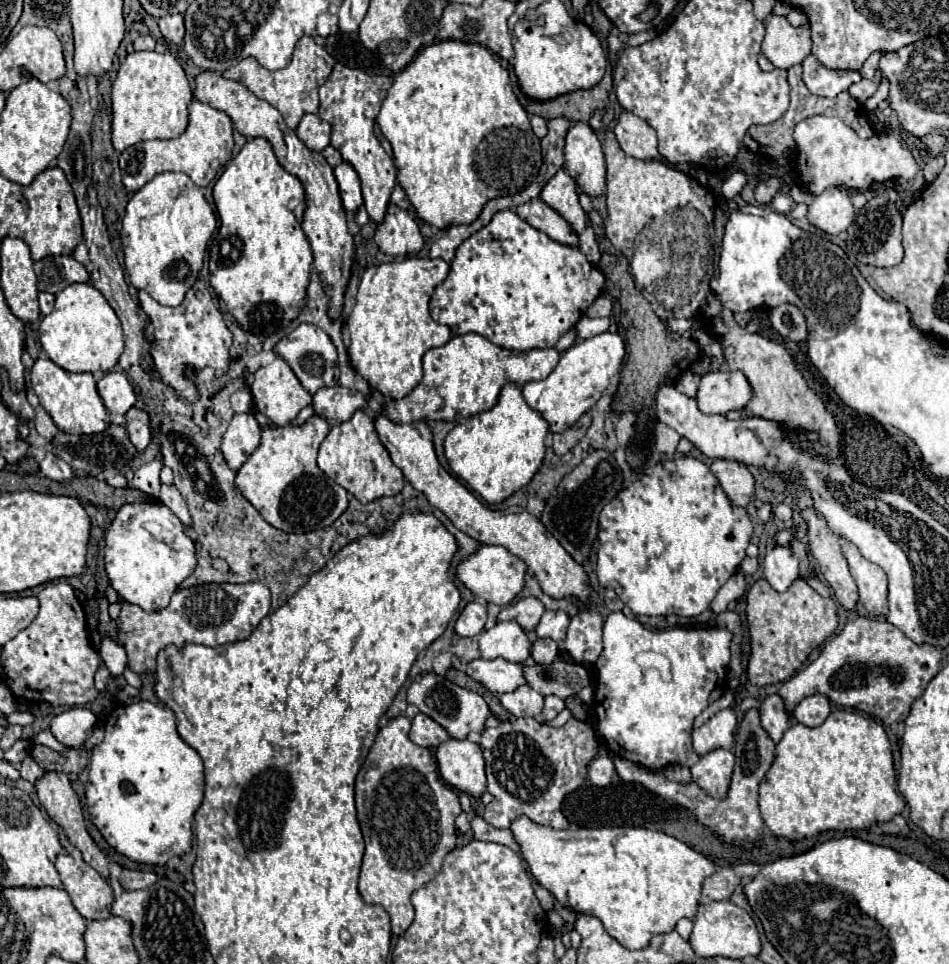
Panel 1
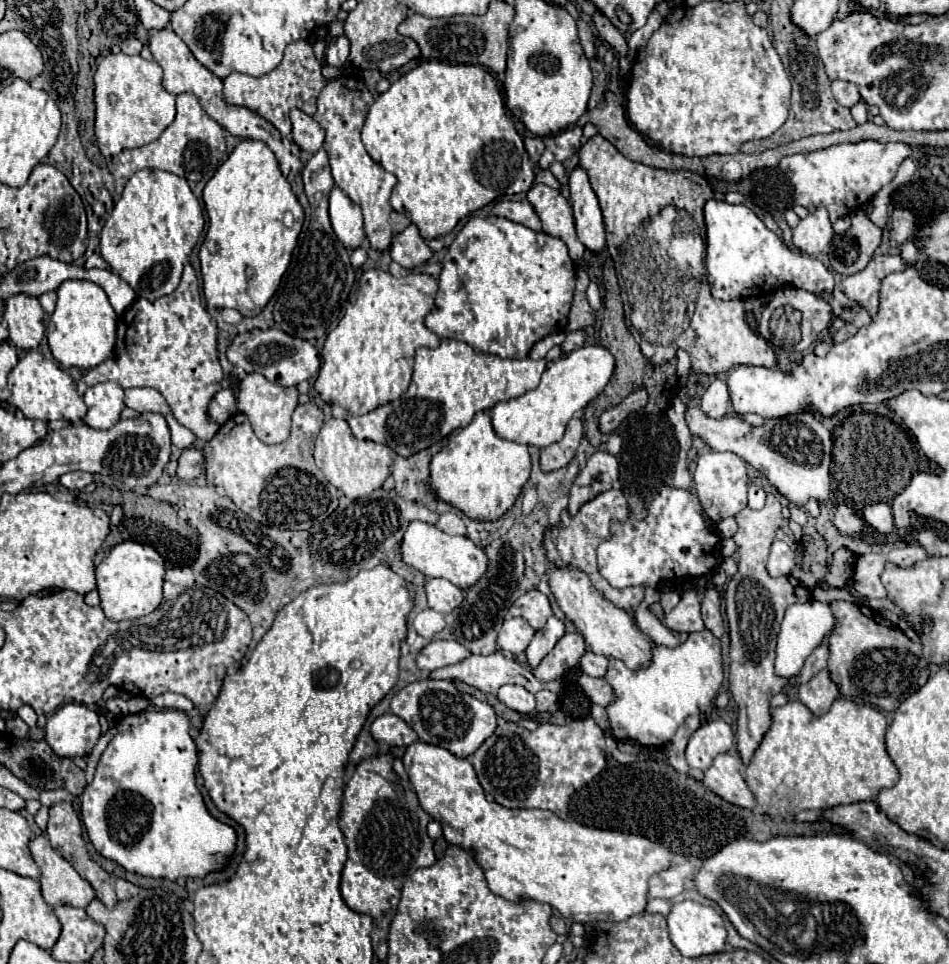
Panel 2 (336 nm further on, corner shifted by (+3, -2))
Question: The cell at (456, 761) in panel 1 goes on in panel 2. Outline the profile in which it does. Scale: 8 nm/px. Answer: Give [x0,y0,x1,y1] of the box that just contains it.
[403,741,673,923]

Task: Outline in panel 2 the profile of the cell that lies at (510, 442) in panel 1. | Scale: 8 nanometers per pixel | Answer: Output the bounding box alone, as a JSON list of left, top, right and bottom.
[431,411,531,521]

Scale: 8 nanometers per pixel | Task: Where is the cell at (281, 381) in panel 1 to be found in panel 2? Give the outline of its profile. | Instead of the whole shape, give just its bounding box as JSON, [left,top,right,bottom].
[237,373,299,443]

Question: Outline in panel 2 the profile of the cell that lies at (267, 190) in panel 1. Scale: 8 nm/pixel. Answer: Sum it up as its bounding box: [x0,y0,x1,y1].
[199,139,304,317]

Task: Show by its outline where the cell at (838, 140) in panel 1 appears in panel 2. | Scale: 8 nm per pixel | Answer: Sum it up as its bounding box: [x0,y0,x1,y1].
[779,141,913,221]

